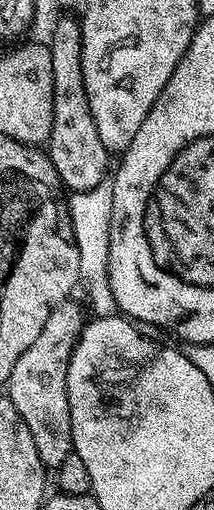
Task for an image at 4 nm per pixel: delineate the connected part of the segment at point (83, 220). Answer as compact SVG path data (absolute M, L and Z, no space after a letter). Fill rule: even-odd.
M105 179L102 180L102 182L100 182L100 184L98 184L97 186L93 186L93 190L89 190L88 192L71 192L70 196L69 196L69 223L71 226L71 230L72 233L74 235L75 238L75 245L79 247L79 279L81 281L81 288L84 288L85 291L87 291L87 300L86 303L89 305L90 308L90 304L91 303L91 308L92 308L92 313L94 313L95 316L113 316L116 315L117 309L115 307L115 298L113 296L113 294L111 293L111 286L109 284L109 234L111 233L111 207L113 206L113 183L110 179Z

